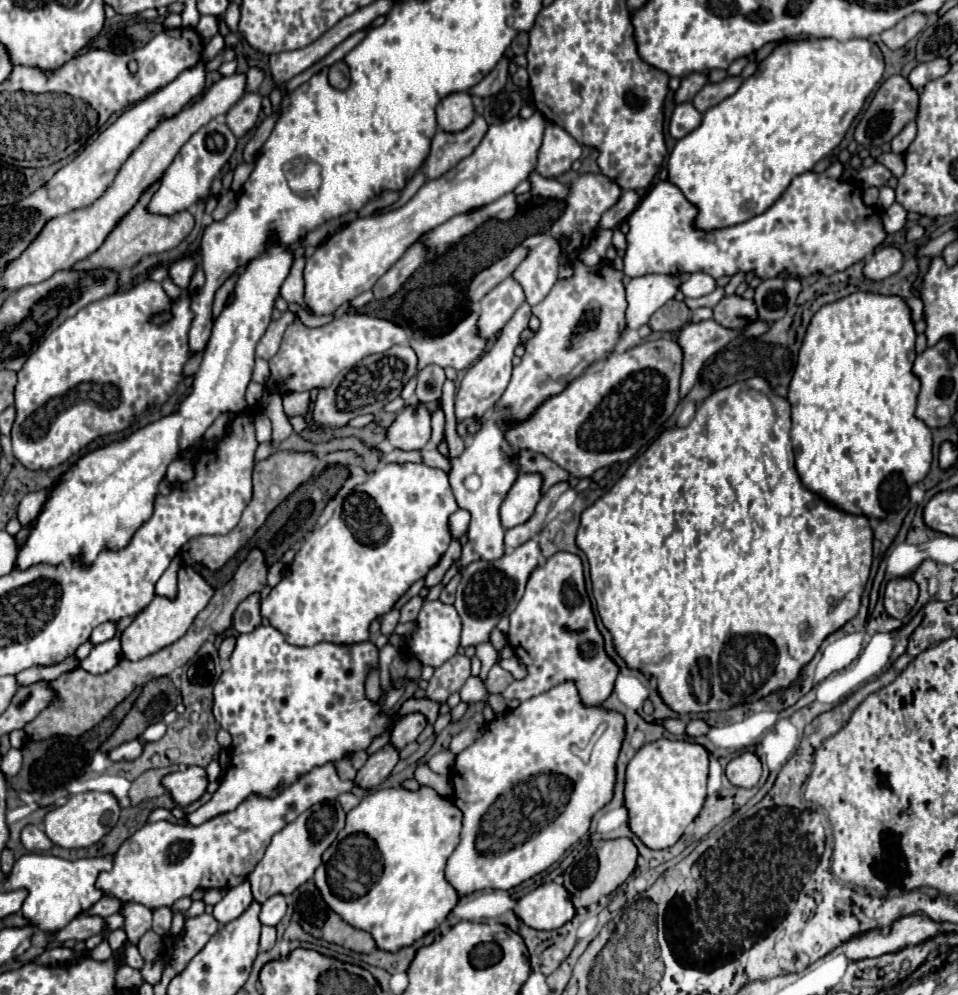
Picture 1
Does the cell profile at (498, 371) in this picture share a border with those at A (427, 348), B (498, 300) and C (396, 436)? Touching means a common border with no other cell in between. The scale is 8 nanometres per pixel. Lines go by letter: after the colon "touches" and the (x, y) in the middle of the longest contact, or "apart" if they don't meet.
A: touches (480, 356)
B: touches (513, 315)
C: apart

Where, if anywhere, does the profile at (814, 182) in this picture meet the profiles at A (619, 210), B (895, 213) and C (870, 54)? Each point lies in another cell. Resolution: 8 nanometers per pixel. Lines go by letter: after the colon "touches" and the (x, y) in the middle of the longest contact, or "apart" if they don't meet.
A: touches (634, 209)
B: touches (882, 225)
C: touches (736, 223)

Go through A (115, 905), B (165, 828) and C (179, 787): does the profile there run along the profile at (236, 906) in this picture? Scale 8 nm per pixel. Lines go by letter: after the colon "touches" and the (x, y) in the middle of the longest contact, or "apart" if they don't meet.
A: apart
B: touches (237, 885)
C: apart

